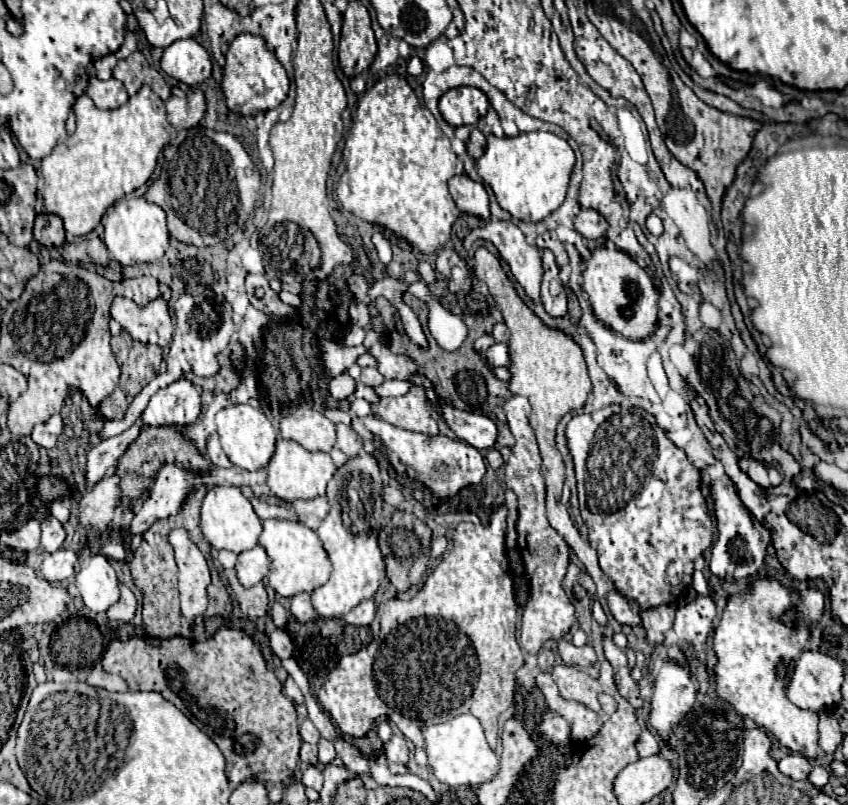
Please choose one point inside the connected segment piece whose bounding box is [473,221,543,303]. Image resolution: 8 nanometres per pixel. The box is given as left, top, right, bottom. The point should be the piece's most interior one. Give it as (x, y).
(524, 260)

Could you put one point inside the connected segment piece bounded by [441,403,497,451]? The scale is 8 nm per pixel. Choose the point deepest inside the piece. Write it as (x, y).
(479, 431)

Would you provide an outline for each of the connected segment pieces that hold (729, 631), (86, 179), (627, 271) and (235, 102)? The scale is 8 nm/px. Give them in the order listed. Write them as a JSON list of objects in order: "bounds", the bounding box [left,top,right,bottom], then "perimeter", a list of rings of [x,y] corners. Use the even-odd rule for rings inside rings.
[{"bounds":[713,579,823,759],"perimeter":[[[775,579],[755,581],[751,593],[741,593],[727,601],[721,623],[713,635],[713,651],[717,657],[713,675],[717,695],[729,701],[729,705],[739,715],[753,719],[759,727],[773,735],[781,747],[787,747],[793,753],[801,753],[807,759],[819,757],[817,713],[795,707],[785,697],[787,679],[783,679],[783,671],[771,671],[771,667],[777,667],[777,655],[799,655],[809,637],[805,625],[791,629],[785,627],[777,617],[795,605],[799,611],[803,611],[807,621],[817,621],[821,617],[823,603],[823,593],[813,589],[807,589],[795,597]]]},{"bounds":[43,87,169,237],"perimeter":[[[143,87],[113,111],[97,109],[83,93],[75,101],[73,111],[77,115],[77,131],[43,159],[43,201],[45,213],[59,215],[67,233],[83,237],[99,225],[107,207],[147,183],[159,153],[169,141],[169,123],[163,101],[149,87]]]},{"bounds":[583,247,657,339],"perimeter":[[[597,247],[591,257],[585,263],[583,271],[583,291],[589,295],[589,303],[593,307],[593,313],[599,321],[609,325],[613,331],[625,335],[627,339],[645,339],[653,333],[655,323],[657,323],[657,291],[651,281],[651,277],[641,269],[627,253],[619,249],[607,249],[607,247]]]},{"bounds":[221,33,289,117],"perimeter":[[[249,33],[237,35],[235,41],[229,45],[225,59],[227,63],[223,67],[221,89],[231,113],[239,117],[253,117],[257,113],[265,113],[267,109],[275,109],[285,101],[289,93],[289,77],[277,57],[265,49],[261,37]]]}]

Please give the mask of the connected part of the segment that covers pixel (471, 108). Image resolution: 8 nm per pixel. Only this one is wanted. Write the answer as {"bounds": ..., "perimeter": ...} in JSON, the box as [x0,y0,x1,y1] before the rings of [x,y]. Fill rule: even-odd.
{"bounds":[439,87,489,127],"perimeter":[[[455,87],[441,95],[439,111],[451,127],[475,125],[489,109],[487,97],[475,87]]]}

